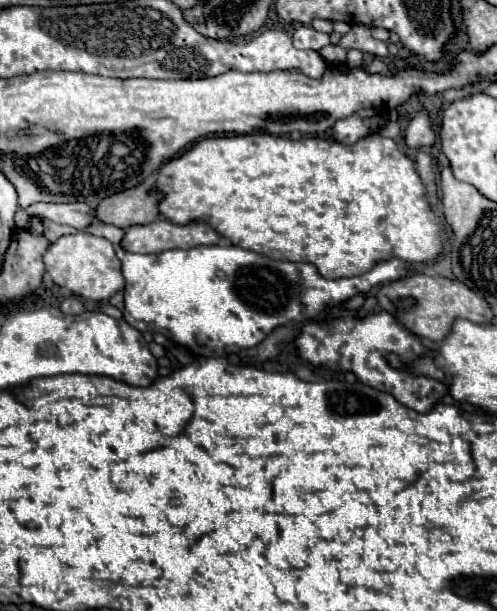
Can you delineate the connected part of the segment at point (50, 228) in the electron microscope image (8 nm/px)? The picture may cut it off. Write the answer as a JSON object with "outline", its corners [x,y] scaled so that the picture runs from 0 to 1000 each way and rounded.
{"outline":[[[91,362],[87,368],[91,368],[91,388],[95,388],[103,398],[115,394],[123,385],[135,385],[135,381],[151,381],[151,378],[159,378],[159,375],[151,375],[151,372],[119,368],[119,365],[107,365],[107,362]]]}

